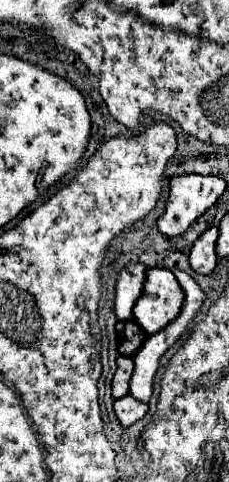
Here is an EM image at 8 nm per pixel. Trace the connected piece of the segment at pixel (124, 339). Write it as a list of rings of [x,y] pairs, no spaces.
[[[131,319],[131,321],[127,321],[127,323],[123,325],[123,329],[121,329],[121,345],[119,345],[117,349],[119,349],[121,355],[131,357],[131,355],[135,355],[135,351],[141,347],[143,339],[145,339],[145,333],[143,333],[141,327],[139,327],[137,323],[133,323],[133,319]]]

